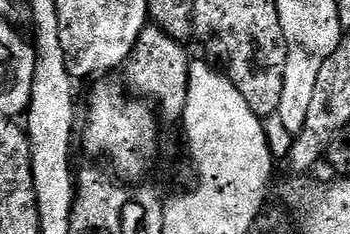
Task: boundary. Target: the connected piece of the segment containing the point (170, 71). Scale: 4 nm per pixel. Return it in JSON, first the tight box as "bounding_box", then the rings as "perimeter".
{"bounding_box":[124,23,191,118],"perimeter":[[[150,23],[140,35],[136,47],[130,52],[130,59],[124,66],[127,86],[135,85],[143,98],[149,99],[157,108],[162,108],[161,116],[181,118],[185,111],[185,100],[188,99],[189,69],[191,54],[186,54],[187,46],[176,40],[165,29]]]}

